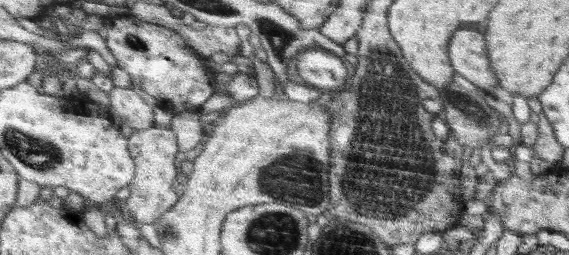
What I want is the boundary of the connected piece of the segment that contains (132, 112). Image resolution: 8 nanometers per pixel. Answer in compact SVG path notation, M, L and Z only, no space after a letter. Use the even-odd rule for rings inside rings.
M117 87L110 95L117 117L130 121L132 127L140 130L155 125L153 109L132 88Z

